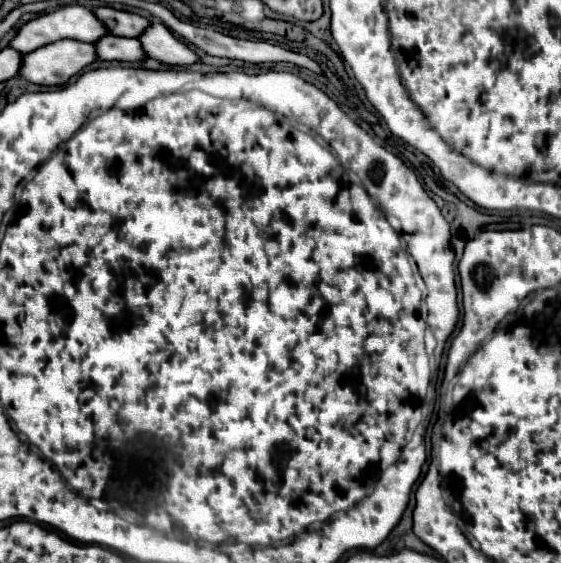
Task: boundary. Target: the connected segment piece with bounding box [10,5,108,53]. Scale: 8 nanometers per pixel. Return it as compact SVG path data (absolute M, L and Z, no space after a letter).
M66 5L60 7L48 15L42 15L38 19L32 19L30 23L26 23L18 35L12 39L12 47L22 51L22 53L30 53L36 51L38 47L46 45L46 43L54 43L58 39L74 39L74 41L86 41L86 43L96 43L98 39L102 39L102 35L106 35L106 27L102 21L98 21L98 17L94 15L92 9L86 9L82 5Z

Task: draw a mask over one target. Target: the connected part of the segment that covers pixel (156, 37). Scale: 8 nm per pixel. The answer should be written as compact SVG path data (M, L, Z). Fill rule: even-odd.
M152 23L140 37L140 43L148 57L158 59L164 65L188 67L200 61L200 57L182 41L178 41L168 27L162 23Z

